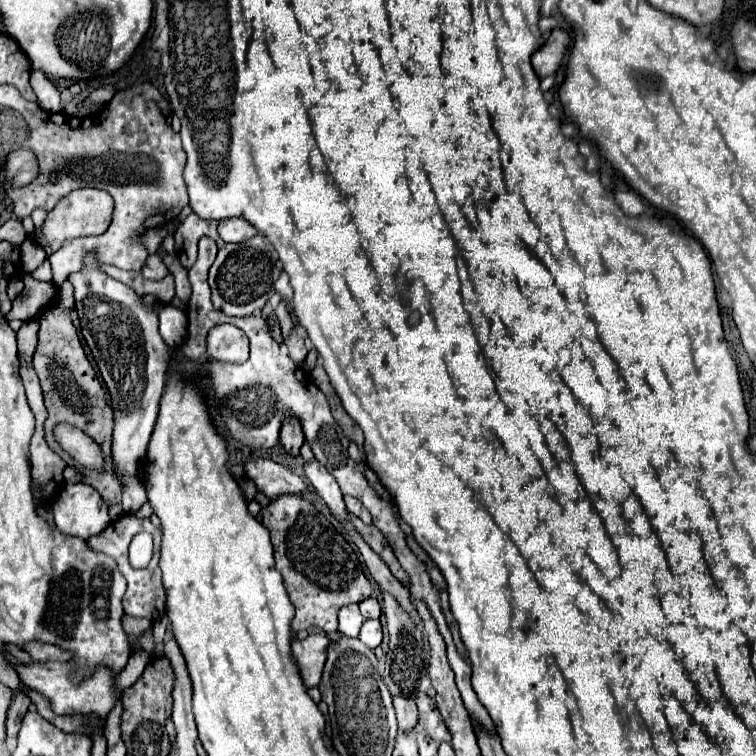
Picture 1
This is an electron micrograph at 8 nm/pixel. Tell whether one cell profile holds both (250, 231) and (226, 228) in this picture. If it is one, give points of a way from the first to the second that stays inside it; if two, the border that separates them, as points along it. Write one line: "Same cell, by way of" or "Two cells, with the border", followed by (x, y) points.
Same cell, by way of (237, 235)

